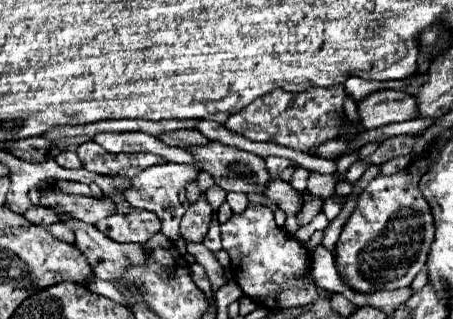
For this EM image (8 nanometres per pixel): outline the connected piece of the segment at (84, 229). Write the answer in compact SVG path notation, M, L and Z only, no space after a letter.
M60 215L62 221L76 233L76 247L86 255L96 277L110 281L122 281L124 271L130 265L144 265L146 251L138 243L116 243L98 231L94 225L80 223L78 219L68 219Z

